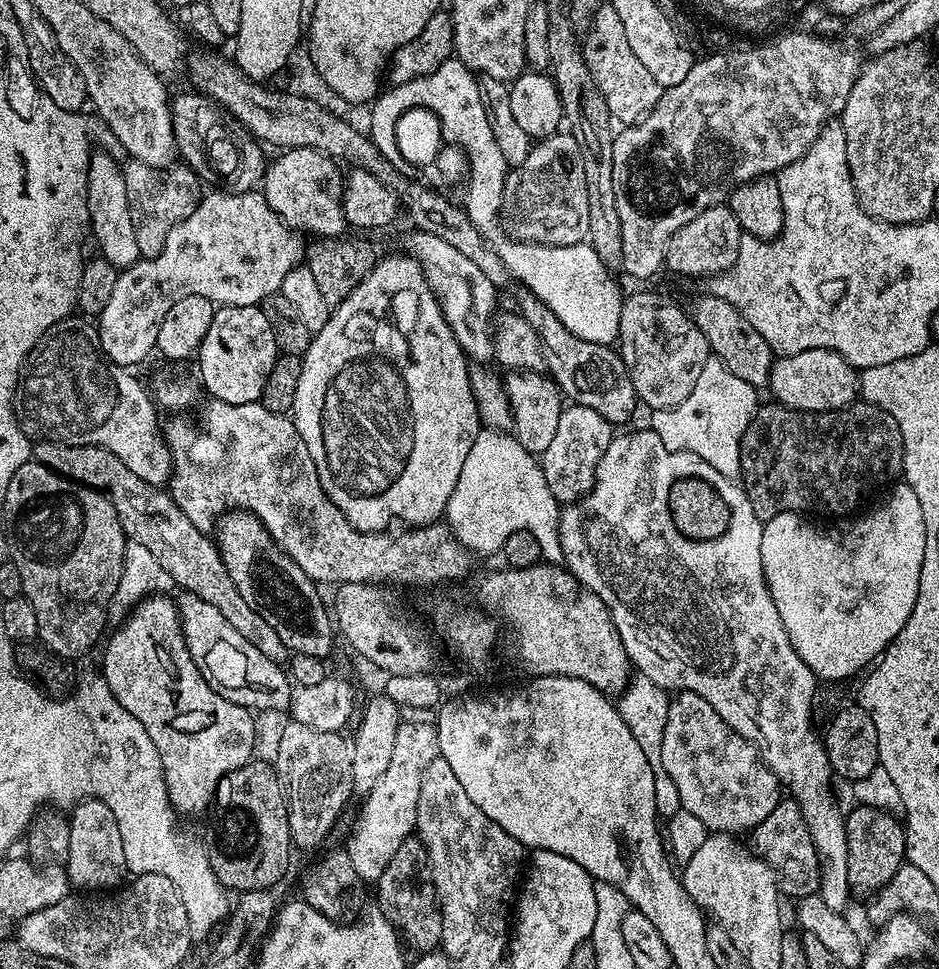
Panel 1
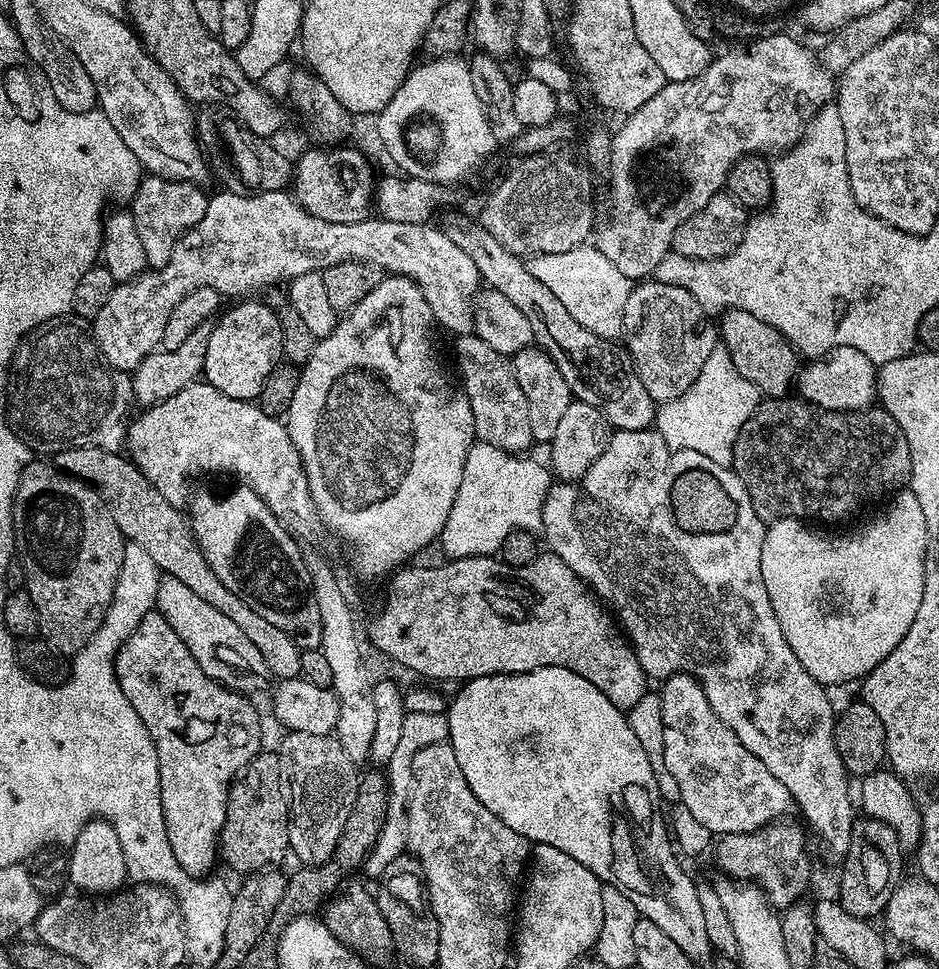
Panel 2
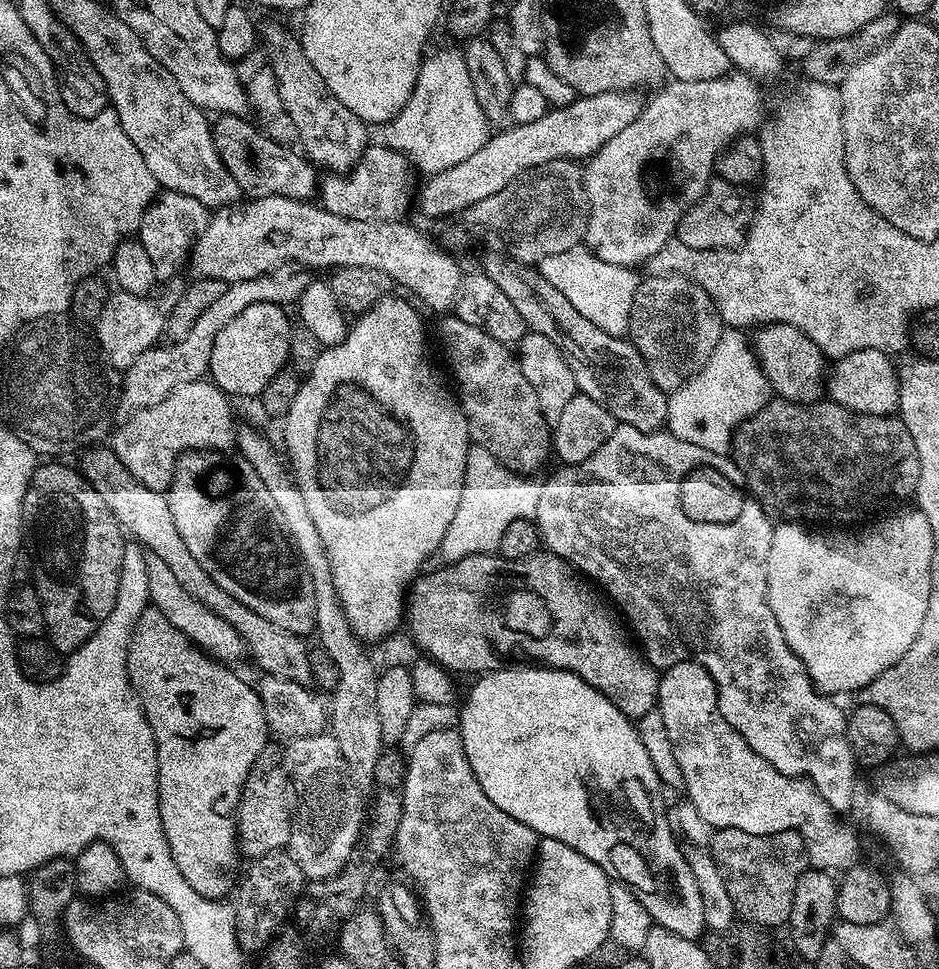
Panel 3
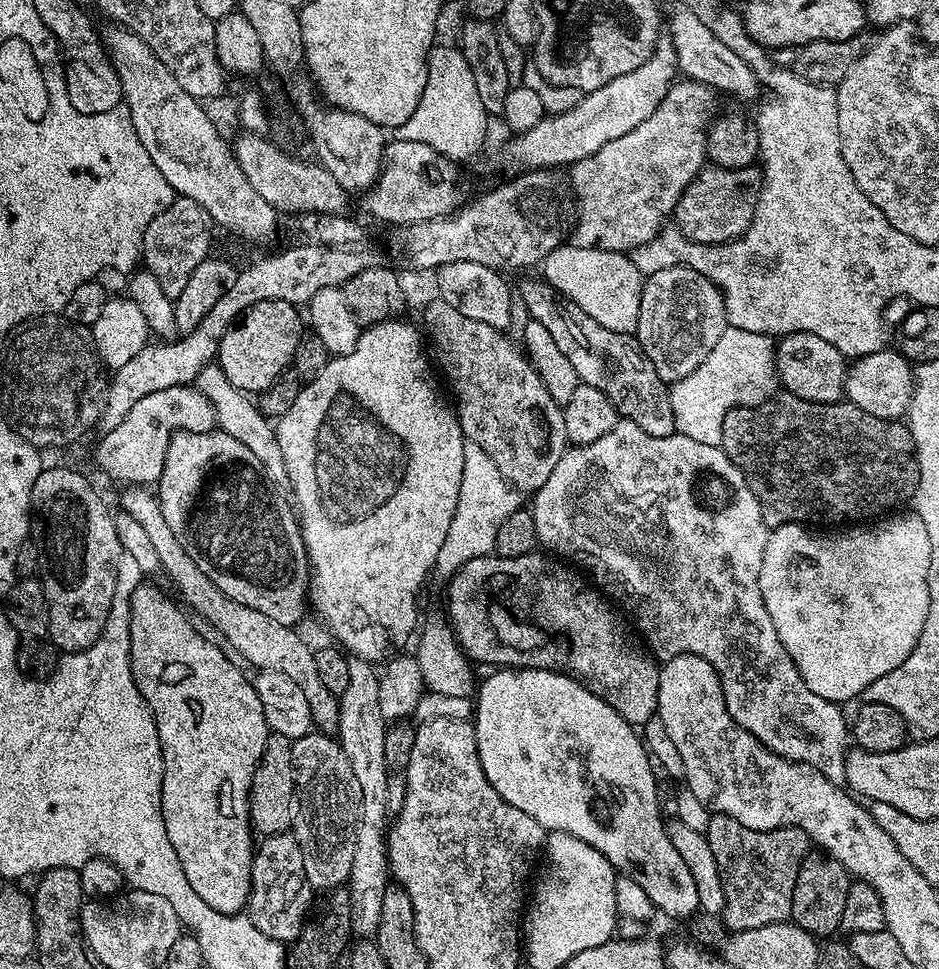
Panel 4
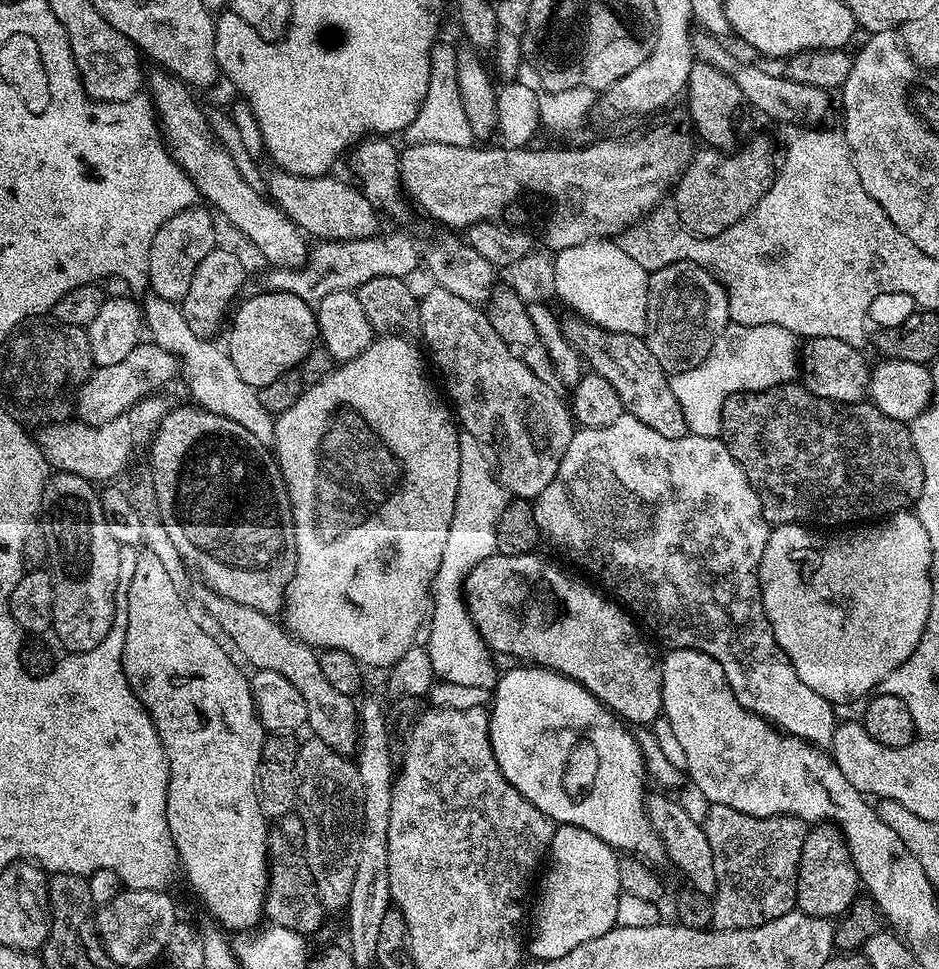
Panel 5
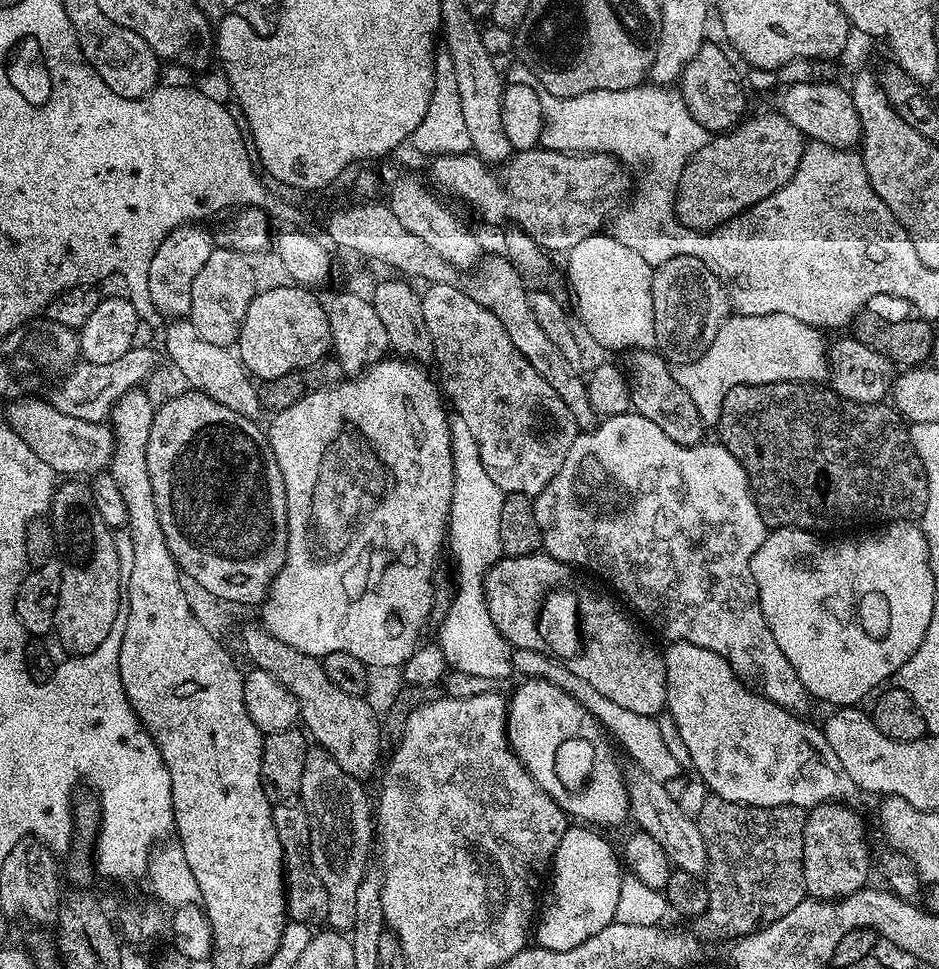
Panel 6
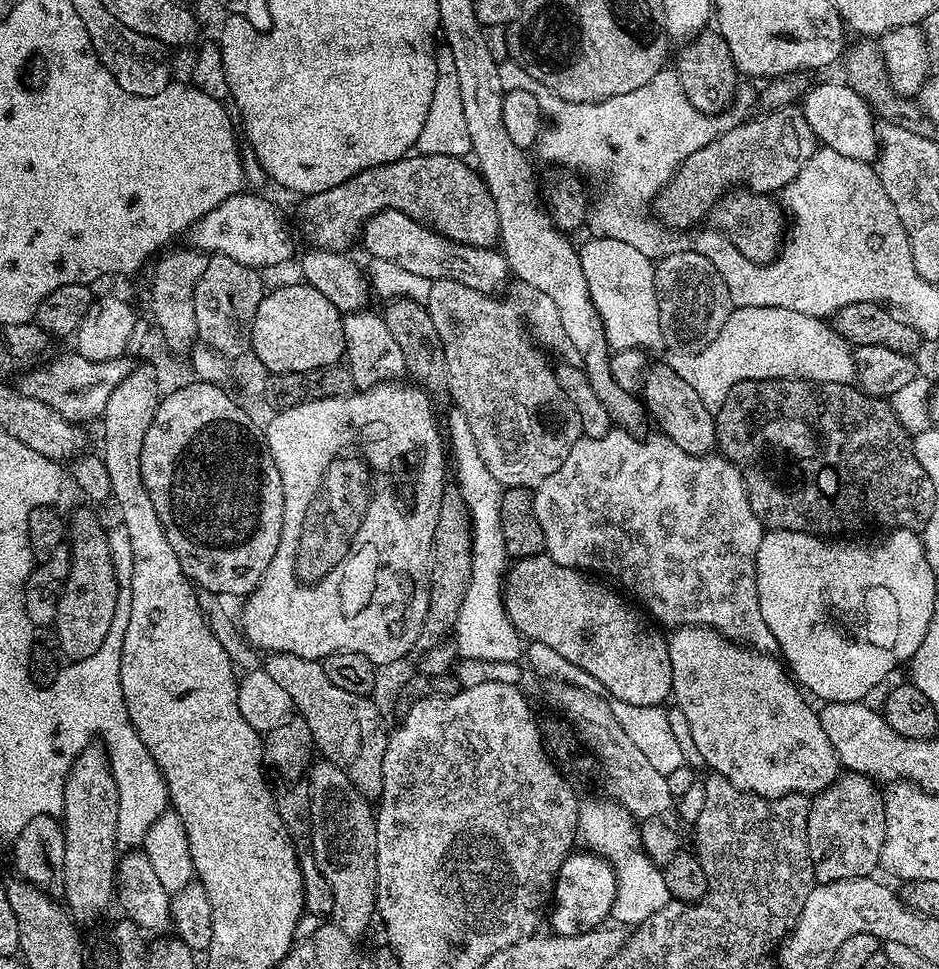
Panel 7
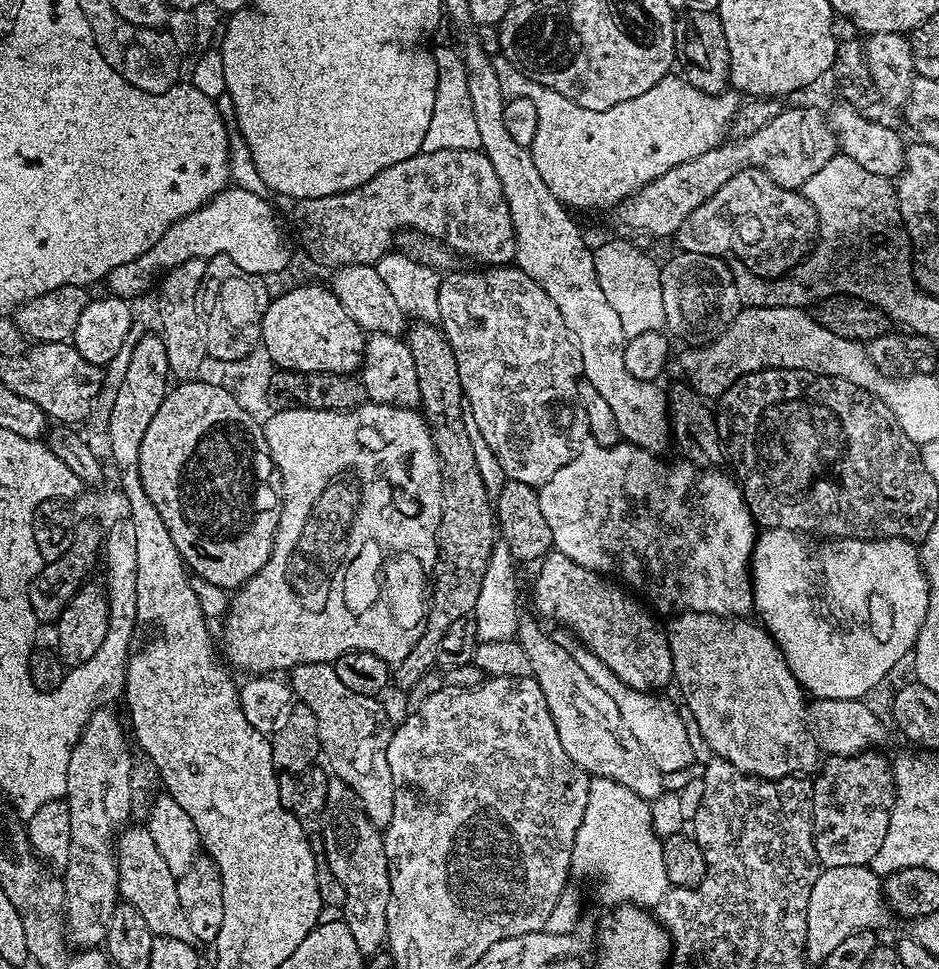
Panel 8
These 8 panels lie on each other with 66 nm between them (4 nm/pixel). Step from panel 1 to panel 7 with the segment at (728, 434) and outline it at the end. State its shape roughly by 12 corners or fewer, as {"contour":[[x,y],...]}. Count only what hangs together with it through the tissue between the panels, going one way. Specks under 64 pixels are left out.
{"contour":[[733,307],[666,362],[713,414],[743,380],[852,384],[827,319]]}

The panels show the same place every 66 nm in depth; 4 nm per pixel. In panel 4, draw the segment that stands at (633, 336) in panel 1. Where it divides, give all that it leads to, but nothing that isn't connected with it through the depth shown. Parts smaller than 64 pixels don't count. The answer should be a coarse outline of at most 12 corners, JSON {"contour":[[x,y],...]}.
{"contour":[[685,264],[645,279],[634,338],[671,386],[729,323]]}

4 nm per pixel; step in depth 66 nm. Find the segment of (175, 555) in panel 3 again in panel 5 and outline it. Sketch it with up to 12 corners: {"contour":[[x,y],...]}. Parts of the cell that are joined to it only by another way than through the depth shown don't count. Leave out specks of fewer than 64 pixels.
{"contour":[[207,586],[194,596],[253,669],[306,702],[311,735],[358,747],[358,704],[326,682],[317,649],[279,619]]}

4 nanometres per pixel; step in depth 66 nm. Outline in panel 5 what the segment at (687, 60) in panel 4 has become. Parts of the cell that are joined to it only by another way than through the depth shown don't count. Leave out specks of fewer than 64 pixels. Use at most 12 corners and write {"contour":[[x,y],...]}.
{"contour":[[700,30],[692,51],[731,75],[745,101],[772,120],[816,122],[829,93],[736,64]]}

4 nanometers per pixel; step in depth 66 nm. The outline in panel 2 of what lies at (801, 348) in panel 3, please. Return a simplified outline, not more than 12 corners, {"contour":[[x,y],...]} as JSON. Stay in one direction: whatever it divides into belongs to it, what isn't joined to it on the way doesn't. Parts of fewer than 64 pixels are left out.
{"contour":[[729,308],[718,336],[738,374],[787,397],[798,353],[774,326]]}

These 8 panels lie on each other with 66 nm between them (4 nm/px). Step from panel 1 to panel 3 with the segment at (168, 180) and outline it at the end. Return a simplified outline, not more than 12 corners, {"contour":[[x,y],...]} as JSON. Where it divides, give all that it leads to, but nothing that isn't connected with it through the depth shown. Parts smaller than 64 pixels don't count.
{"contour":[[169,195],[149,212],[138,248],[161,287],[189,273],[213,213]]}

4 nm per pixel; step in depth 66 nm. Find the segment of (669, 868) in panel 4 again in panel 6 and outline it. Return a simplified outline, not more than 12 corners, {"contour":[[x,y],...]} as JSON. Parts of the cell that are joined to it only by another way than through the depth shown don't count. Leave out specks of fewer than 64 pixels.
{"contour":[[548,680],[508,700],[508,743],[573,821],[629,819],[600,721]]}

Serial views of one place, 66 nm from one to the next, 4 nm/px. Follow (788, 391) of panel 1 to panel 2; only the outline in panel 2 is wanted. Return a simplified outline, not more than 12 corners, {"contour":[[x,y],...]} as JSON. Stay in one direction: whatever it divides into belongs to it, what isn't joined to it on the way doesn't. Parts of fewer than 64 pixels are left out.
{"contour":[[850,346],[798,372],[799,395],[835,412],[877,399],[877,365]]}

